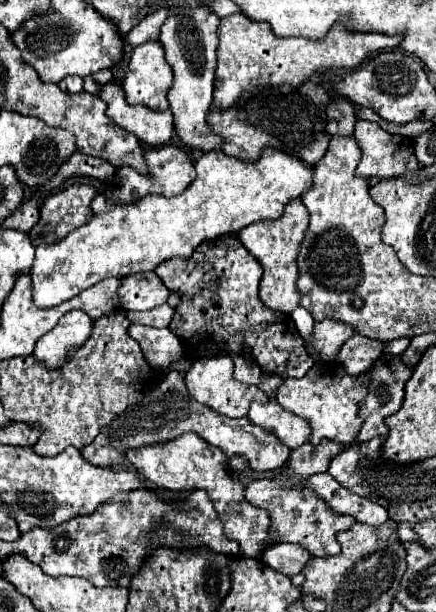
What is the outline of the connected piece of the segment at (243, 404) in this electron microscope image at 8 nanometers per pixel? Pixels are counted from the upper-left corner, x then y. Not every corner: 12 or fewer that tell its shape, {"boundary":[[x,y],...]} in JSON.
{"boundary":[[228,355],[196,361],[184,381],[202,405],[246,417],[266,403],[258,385],[234,379]]}

